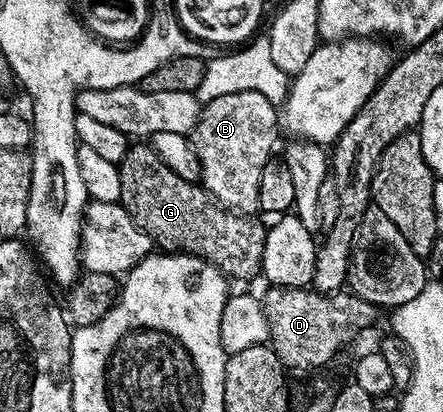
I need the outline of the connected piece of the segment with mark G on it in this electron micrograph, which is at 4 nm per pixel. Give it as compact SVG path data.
M135 142L128 147L125 158L119 164L121 174L121 198L122 204L129 218L139 229L144 232L156 249L167 254L182 254L184 256L196 256L213 267L218 268L224 276L235 280L251 280L258 277L263 271L263 251L265 250L265 238L267 228L261 221L255 220L254 215L242 212L232 212L230 208L216 204L211 195L196 181L181 178L181 174L173 174L165 162L147 142Z

